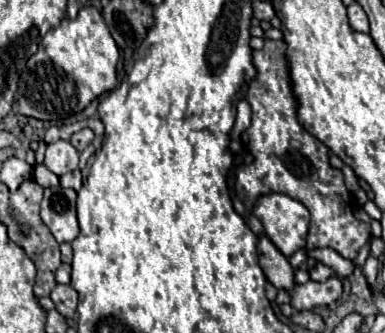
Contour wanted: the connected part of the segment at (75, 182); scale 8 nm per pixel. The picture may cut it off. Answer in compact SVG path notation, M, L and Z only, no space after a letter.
M73 170L73 172L63 174L63 176L61 176L61 186L63 186L63 188L79 190L79 188L81 188L81 170Z

